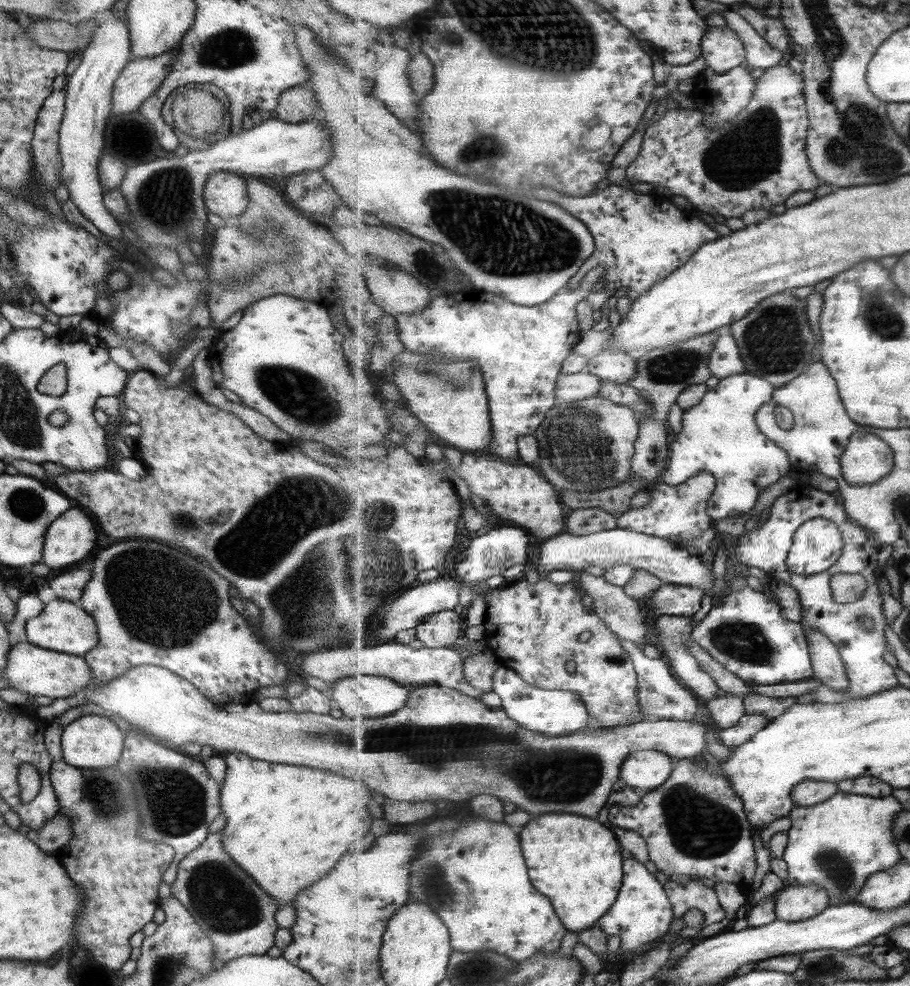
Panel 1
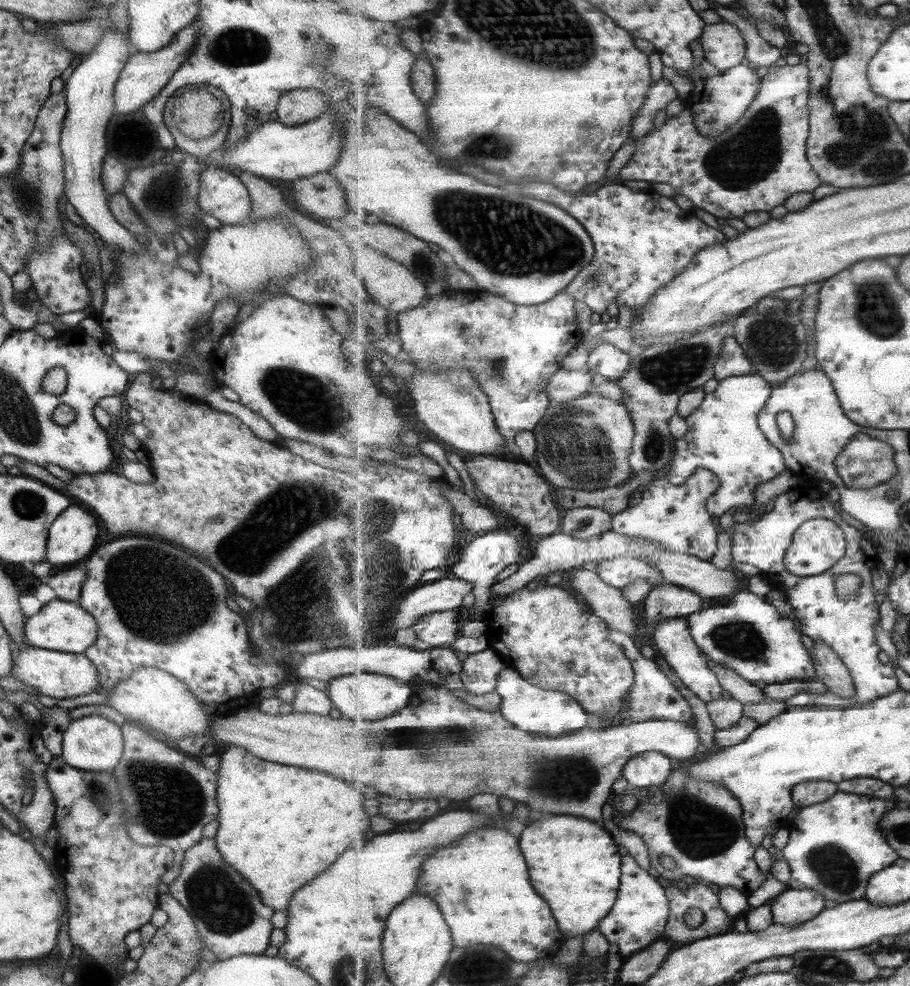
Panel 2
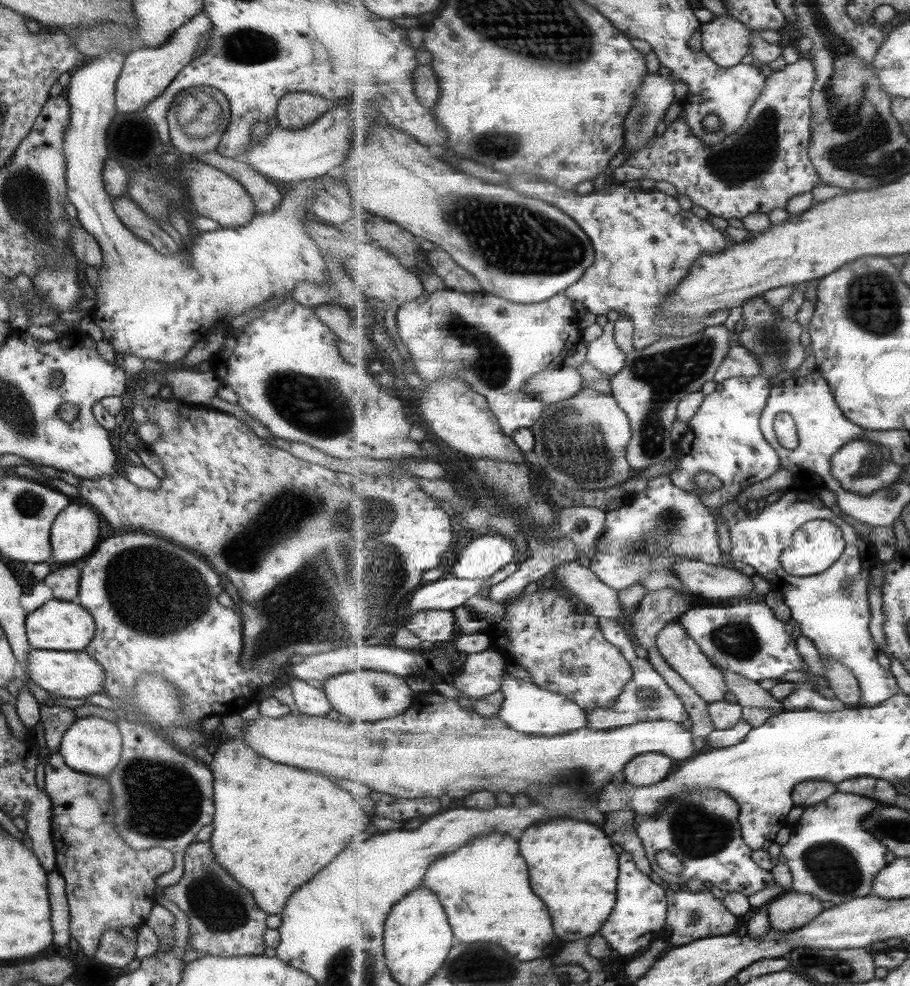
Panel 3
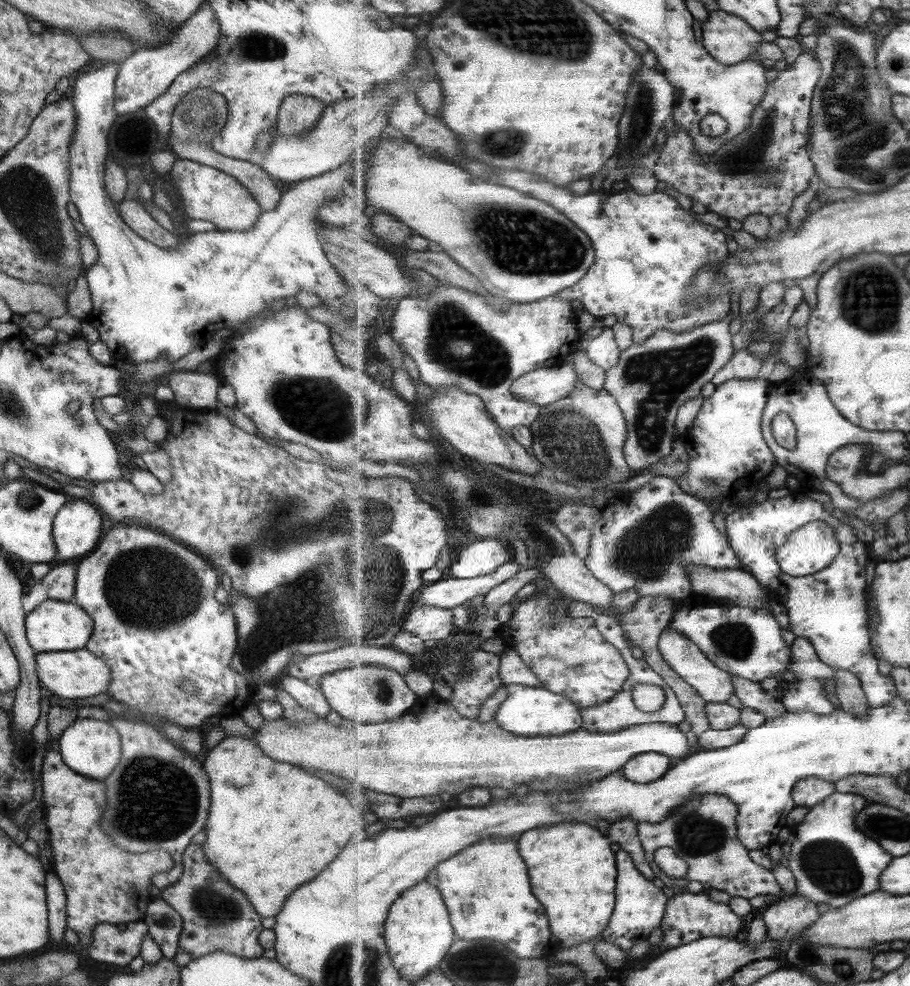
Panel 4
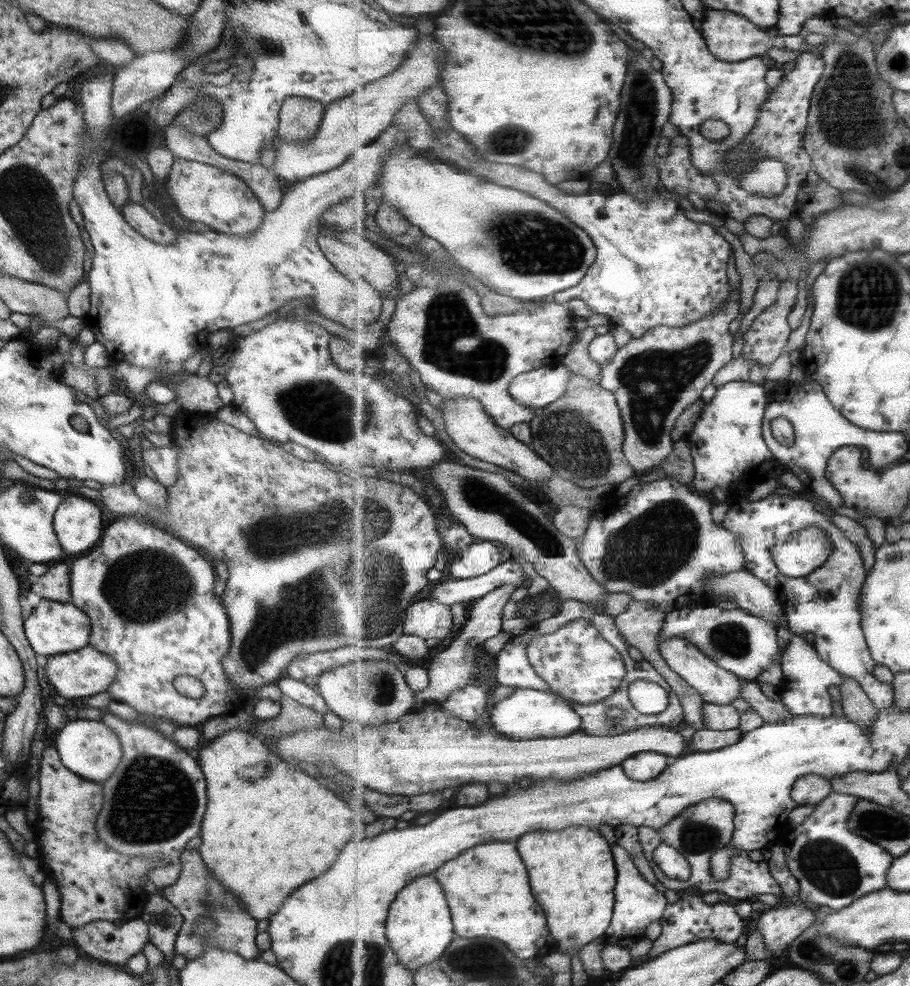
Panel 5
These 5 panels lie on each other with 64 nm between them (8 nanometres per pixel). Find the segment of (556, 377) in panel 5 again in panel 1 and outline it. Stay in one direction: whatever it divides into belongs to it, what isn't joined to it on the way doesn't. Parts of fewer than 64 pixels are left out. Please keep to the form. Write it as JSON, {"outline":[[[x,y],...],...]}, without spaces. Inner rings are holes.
{"outline":[[[586,369],[573,374],[561,374],[555,388],[558,403],[583,401],[600,396],[601,380],[600,376],[591,374]]]}

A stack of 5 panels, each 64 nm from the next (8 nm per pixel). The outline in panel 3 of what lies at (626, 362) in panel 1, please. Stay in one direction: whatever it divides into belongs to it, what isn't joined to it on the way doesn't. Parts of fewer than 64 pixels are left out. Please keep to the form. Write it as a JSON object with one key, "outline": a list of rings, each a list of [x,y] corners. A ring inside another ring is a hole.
{"outline":[[[607,321],[602,328],[602,335],[587,344],[586,360],[589,360],[597,370],[615,376],[623,370],[627,353],[623,352],[615,342],[614,322]]]}

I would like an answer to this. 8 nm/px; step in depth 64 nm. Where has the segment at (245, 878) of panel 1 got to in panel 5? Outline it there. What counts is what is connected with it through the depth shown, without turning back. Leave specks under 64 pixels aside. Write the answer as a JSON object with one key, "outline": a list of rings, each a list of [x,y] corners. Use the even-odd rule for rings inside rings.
{"outline":[[[197,848],[183,849],[179,854],[181,870],[174,885],[160,888],[159,891],[165,900],[168,900],[182,916],[181,926],[173,942],[173,954],[181,954],[185,962],[196,959],[205,948],[218,948],[227,952],[234,952],[245,960],[257,959],[260,950],[255,945],[257,934],[257,921],[245,911],[245,905],[225,889],[211,871],[203,865],[203,859]],[[199,918],[207,918],[215,924],[215,929],[207,933],[205,937],[199,937],[195,932],[195,926]]]}

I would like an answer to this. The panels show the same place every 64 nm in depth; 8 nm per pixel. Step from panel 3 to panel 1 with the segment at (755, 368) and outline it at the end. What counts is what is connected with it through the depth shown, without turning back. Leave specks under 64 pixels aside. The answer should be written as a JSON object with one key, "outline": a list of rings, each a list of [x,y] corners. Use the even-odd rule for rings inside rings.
{"outline":[[[733,335],[716,338],[715,349],[711,353],[709,364],[711,372],[720,379],[747,372],[747,366],[741,358],[739,344]]]}

